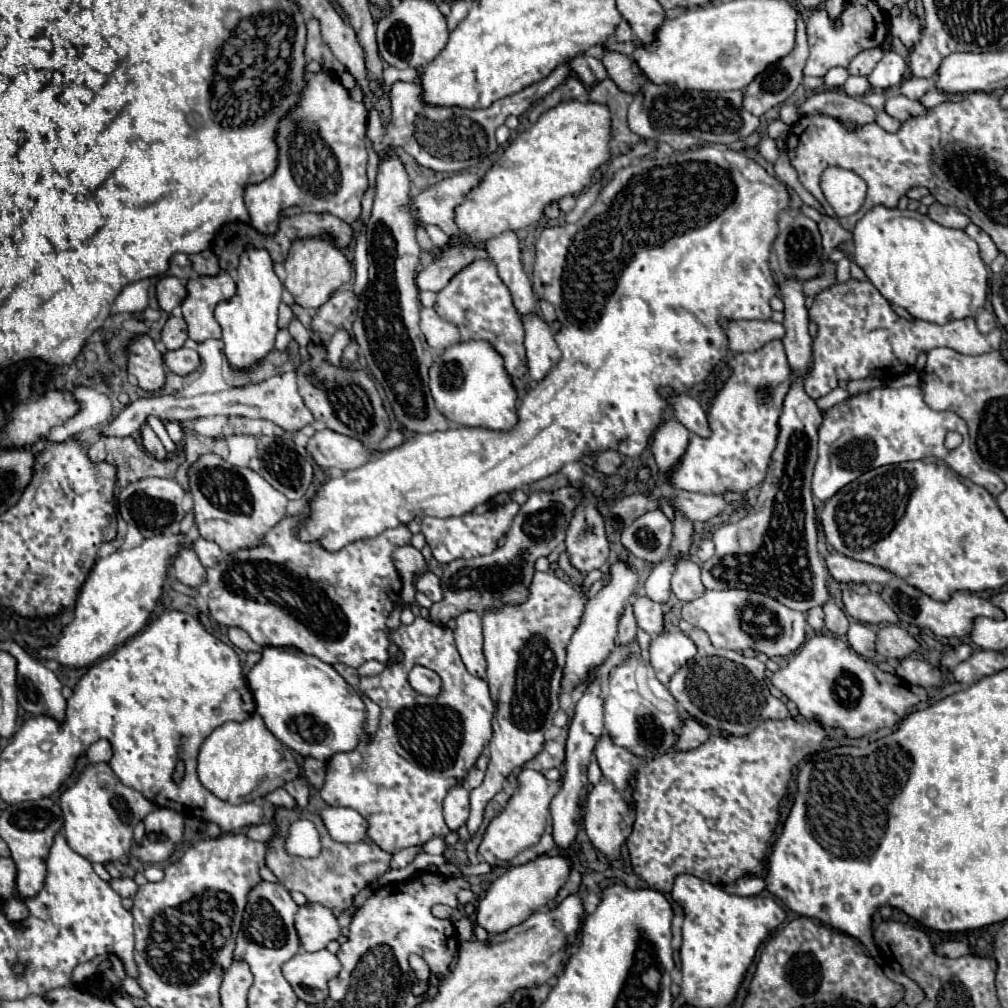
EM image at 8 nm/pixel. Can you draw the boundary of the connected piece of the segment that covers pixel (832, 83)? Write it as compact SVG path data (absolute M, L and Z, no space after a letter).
M832 68L832 70L826 72L824 82L826 82L828 88L840 88L846 82L846 78L848 78L846 68Z

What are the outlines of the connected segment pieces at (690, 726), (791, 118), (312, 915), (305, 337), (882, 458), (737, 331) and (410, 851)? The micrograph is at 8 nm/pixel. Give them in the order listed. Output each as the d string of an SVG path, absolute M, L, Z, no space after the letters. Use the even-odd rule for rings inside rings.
M688 718L682 726L682 730L678 732L678 746L674 746L676 750L692 750L696 746L700 746L702 742L706 742L706 738L710 736L710 730L704 728L698 720Z
M784 104L782 108L780 108L780 112L778 112L778 118L784 122L784 124L788 124L788 126L792 126L792 124L796 124L798 122L798 108L794 106L794 104Z
M318 904L300 906L296 914L296 930L306 952L318 952L328 946L328 942L338 940L340 924L336 916Z
M294 318L292 324L288 326L288 332L290 332L290 336L294 338L294 342L298 344L298 356L300 356L300 360L302 360L302 362L310 360L310 354L308 354L308 350L306 350L308 342L310 342L310 330L304 328L304 326Z
M916 386L874 388L870 392L850 396L828 410L822 410L818 438L818 462L812 476L812 494L822 502L832 498L842 486L862 476L868 468L906 460L922 460L926 456L942 458L960 478L968 478L974 484L986 488L994 498L1006 490L1004 482L996 474L982 470L974 462L974 450L966 422L962 422L962 418L956 414L930 410L922 398L922 390ZM950 430L960 432L964 438L962 446L952 452L944 448L944 436Z
M722 320L722 324L730 340L730 350L734 354L756 352L772 340L782 340L786 334L784 326L772 320L766 320L766 322L764 320L742 320L742 322Z
M412 846L412 848L406 848L406 850L398 852L398 854L394 854L392 860L390 860L390 868L392 868L392 870L396 870L396 868L406 868L406 866L416 858L418 852L420 852L420 848L418 848L418 846Z

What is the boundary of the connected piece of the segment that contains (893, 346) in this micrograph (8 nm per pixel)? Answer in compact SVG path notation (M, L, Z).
M848 280L844 284L832 284L824 292L820 292L812 302L810 318L818 324L818 336L812 344L814 366L806 380L806 394L810 394L810 398L814 398L814 400L818 400L820 396L834 390L840 380L856 380L856 378L872 378L872 376L882 378L882 380L888 380L888 378L892 380L892 378L912 370L918 360L918 354L930 352L932 348L948 346L960 354L986 354L986 352L1000 350L1000 346L1002 346L1000 326L992 328L988 334L982 334L976 328L974 318L950 320L944 326L930 324L924 320L906 320L906 318L896 316L896 312L890 308L886 298L870 282L858 282L858 280Z

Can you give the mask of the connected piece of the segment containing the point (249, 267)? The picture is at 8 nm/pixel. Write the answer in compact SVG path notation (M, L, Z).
M252 246L246 248L246 252L240 256L236 288L238 288L236 296L232 300L220 302L216 306L214 316L222 328L224 354L230 362L230 368L234 372L240 372L252 370L260 360L264 360L274 350L274 338L278 332L276 320L284 286L274 274L272 260L266 250L256 250Z

